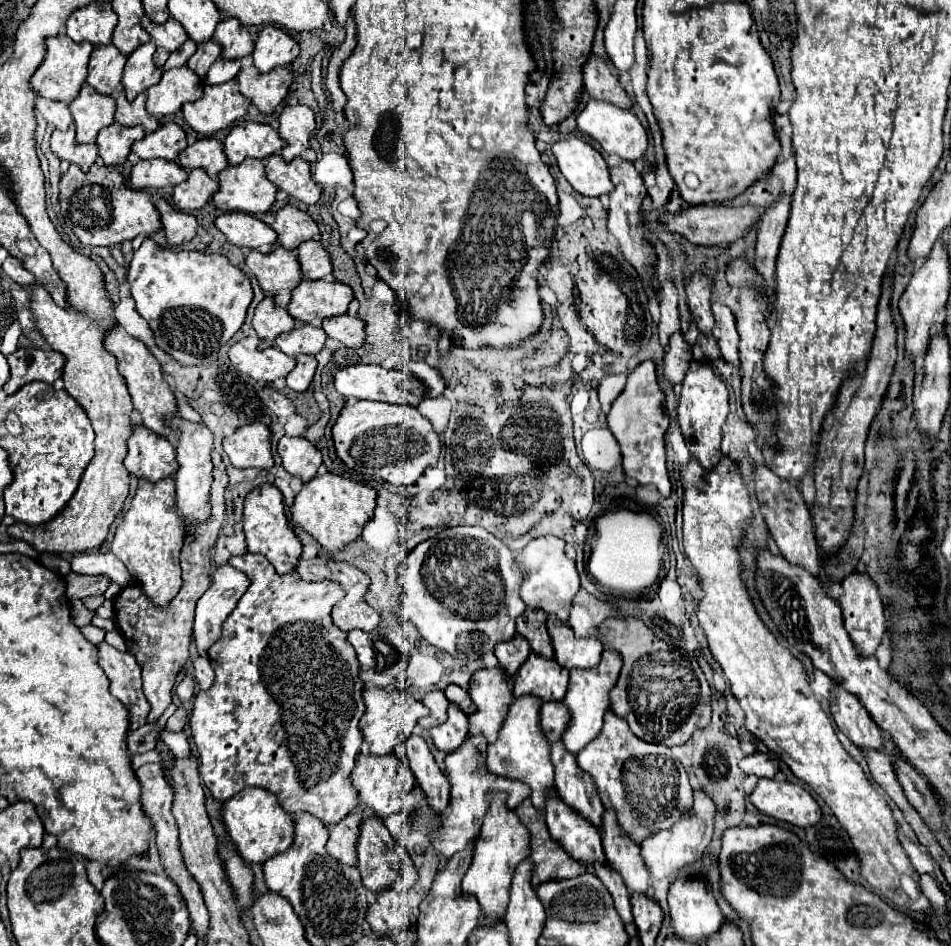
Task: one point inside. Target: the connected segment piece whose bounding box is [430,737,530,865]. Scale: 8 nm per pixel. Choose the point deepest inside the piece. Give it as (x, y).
(473, 788)

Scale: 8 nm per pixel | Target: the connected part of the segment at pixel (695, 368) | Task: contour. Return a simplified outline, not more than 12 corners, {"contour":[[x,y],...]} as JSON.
{"contour":[[692,359],[678,423],[704,469],[720,461],[728,389]]}

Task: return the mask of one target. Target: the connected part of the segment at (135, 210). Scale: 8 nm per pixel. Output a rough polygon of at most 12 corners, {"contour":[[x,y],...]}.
{"contour":[[110,167],[60,179],[78,241],[112,247],[160,231],[146,191]]}

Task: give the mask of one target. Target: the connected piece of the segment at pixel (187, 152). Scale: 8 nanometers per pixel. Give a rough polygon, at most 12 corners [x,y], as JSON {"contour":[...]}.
{"contour":[[198,139],[178,155],[184,169],[218,177],[228,167],[222,143]]}

